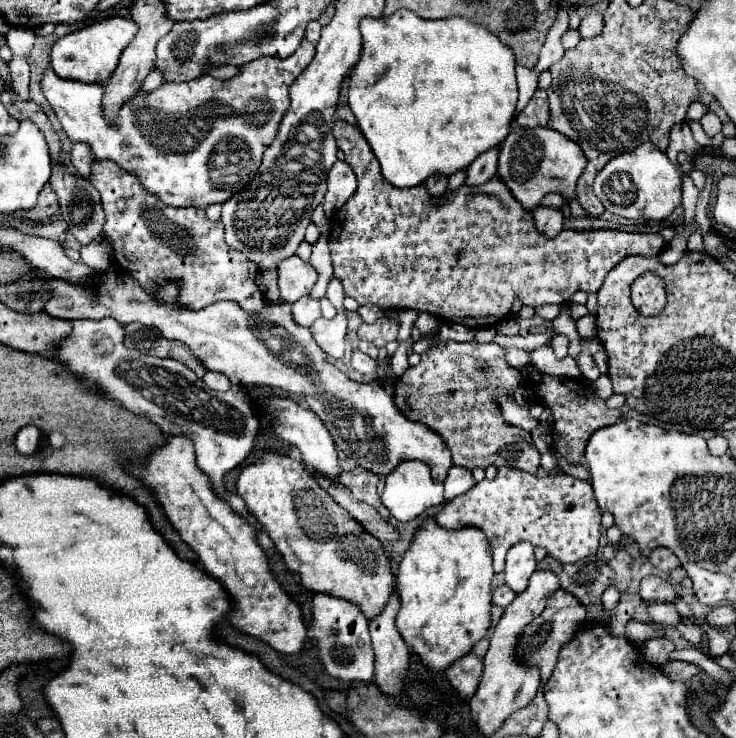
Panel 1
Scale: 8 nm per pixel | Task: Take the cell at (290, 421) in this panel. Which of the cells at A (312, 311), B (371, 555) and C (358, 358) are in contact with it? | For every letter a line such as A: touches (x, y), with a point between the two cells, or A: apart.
A: apart
B: touches (304, 465)
C: apart

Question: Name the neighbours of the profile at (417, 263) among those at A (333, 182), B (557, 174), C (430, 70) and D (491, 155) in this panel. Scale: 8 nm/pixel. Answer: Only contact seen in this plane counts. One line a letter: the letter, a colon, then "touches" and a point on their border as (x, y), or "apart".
A: touches (354, 190)
B: touches (522, 205)
C: touches (380, 164)
D: touches (474, 186)

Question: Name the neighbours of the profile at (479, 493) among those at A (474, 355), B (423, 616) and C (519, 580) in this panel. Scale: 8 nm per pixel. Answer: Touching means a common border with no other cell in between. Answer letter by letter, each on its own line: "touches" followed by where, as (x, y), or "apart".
A: touches (517, 467)
B: touches (476, 527)
C: touches (511, 547)

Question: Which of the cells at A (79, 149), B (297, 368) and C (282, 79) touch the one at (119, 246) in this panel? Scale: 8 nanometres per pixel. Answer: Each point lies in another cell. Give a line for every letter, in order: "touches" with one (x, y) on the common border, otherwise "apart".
A: touches (90, 168)
B: touches (180, 290)
C: touches (146, 190)

